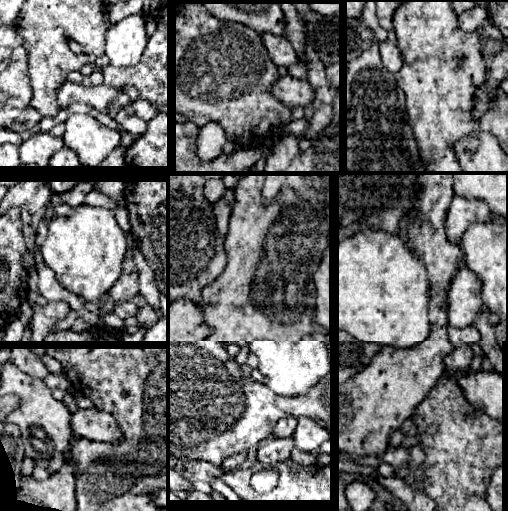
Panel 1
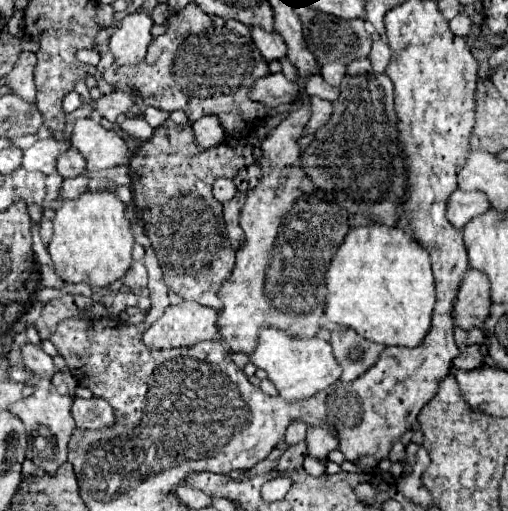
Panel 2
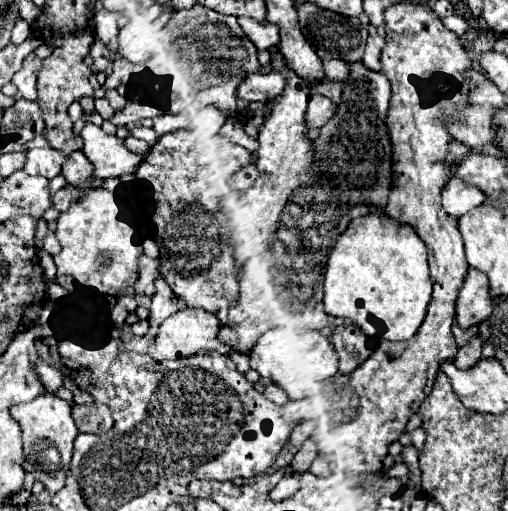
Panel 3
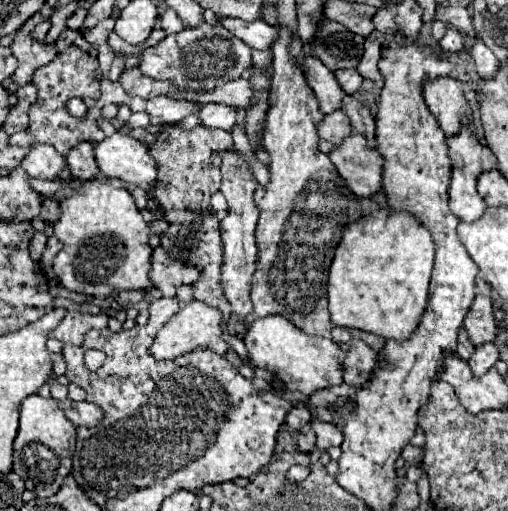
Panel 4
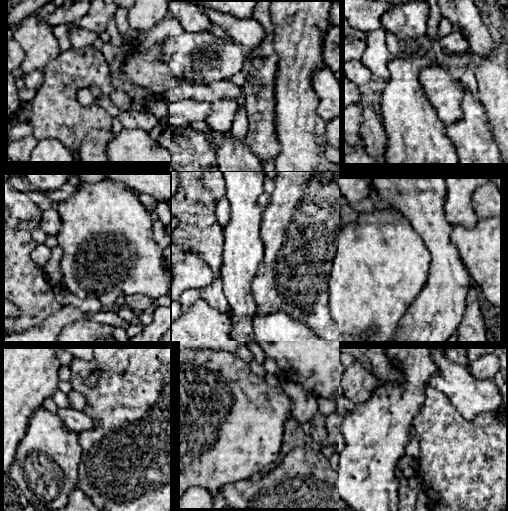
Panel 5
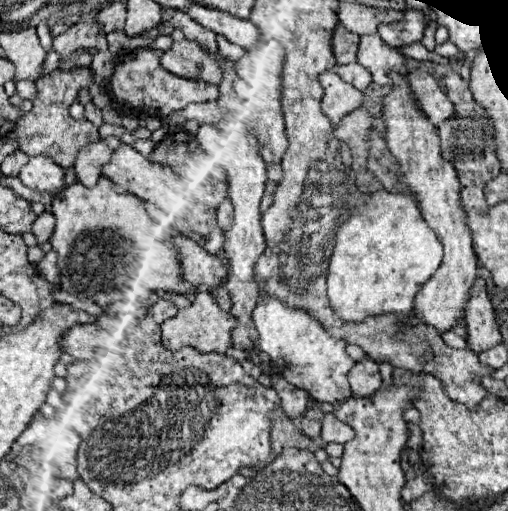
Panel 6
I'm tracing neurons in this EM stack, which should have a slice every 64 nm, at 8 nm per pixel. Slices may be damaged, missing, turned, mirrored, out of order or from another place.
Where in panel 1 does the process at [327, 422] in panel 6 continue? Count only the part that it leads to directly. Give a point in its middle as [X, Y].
[309, 436]

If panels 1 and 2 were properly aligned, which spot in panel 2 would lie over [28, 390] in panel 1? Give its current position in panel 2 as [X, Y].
[31, 382]

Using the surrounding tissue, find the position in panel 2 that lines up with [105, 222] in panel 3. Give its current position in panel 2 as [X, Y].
[102, 216]

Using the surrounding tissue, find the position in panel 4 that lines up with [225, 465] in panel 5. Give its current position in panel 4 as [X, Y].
[215, 469]

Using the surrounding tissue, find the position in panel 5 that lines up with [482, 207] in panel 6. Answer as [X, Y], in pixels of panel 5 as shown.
[472, 220]

